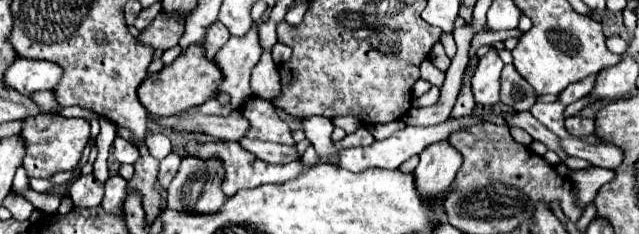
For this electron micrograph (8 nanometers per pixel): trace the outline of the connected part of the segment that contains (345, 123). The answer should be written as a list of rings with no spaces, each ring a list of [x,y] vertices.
[[[344,115],[344,117],[336,117],[336,119],[332,119],[332,123],[334,123],[334,127],[340,127],[340,129],[344,129],[346,133],[354,133],[356,129],[364,127],[364,125],[360,123],[360,119],[356,119],[354,115]]]

